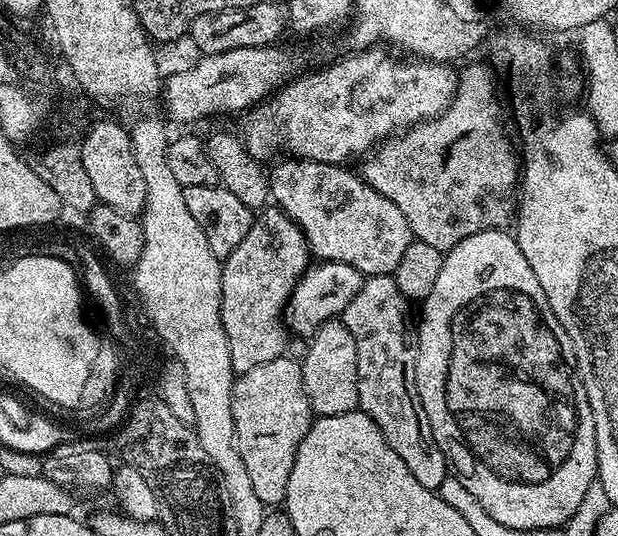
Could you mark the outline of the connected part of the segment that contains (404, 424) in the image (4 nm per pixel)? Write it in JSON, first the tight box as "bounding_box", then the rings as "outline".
{"bounding_box":[341,276,449,490],"outline":[[[394,276],[368,277],[361,291],[349,299],[341,319],[357,343],[357,395],[359,409],[385,435],[389,447],[401,455],[421,487],[438,490],[449,475],[449,466],[421,407],[415,382],[415,350],[419,348],[417,321],[411,318],[412,302],[397,287]]]}

